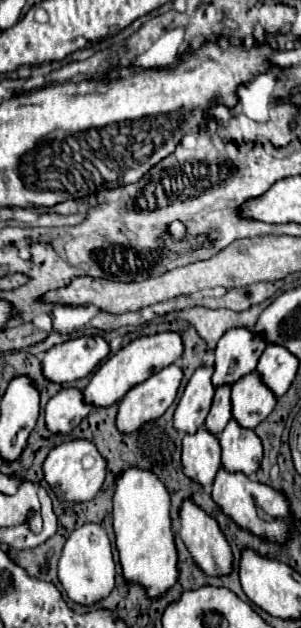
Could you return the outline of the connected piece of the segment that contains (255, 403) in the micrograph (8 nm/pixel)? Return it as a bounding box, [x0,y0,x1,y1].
[231,371,275,429]

